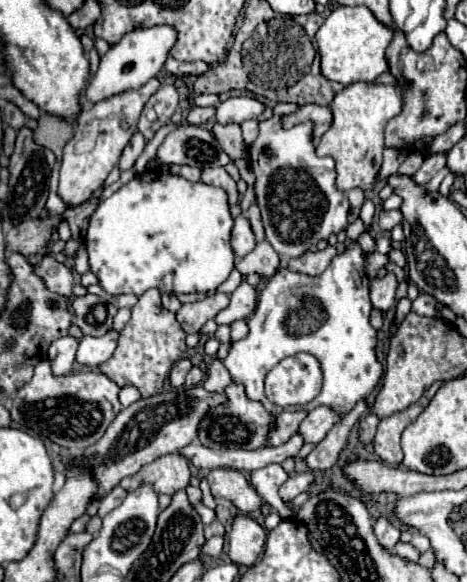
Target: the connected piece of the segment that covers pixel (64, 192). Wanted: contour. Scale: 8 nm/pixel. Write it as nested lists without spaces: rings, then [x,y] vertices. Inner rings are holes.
[[[151,78],[139,90],[129,90],[129,92],[117,94],[115,98],[97,102],[89,110],[83,110],[79,114],[79,120],[75,124],[75,136],[65,146],[61,174],[59,174],[59,192],[57,194],[67,206],[77,206],[77,204],[89,200],[103,186],[111,168],[119,162],[123,148],[135,134],[137,120],[139,120],[139,114],[141,114],[145,102],[157,88],[159,88],[159,80]],[[87,124],[93,124],[93,126],[87,126]]]

